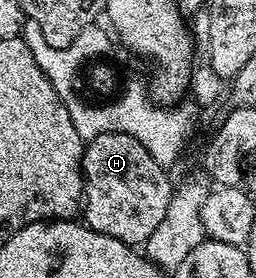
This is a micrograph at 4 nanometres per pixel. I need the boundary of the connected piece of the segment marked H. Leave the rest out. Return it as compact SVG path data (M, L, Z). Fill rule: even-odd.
M104 133L100 137L89 140L82 153L82 177L84 180L84 222L96 233L104 233L108 237L116 237L116 241L124 241L131 245L142 245L152 233L156 233L156 225L164 221L164 213L168 213L170 199L176 187L168 176L167 168L159 165L156 157L136 141L136 137L128 137L128 133Z

